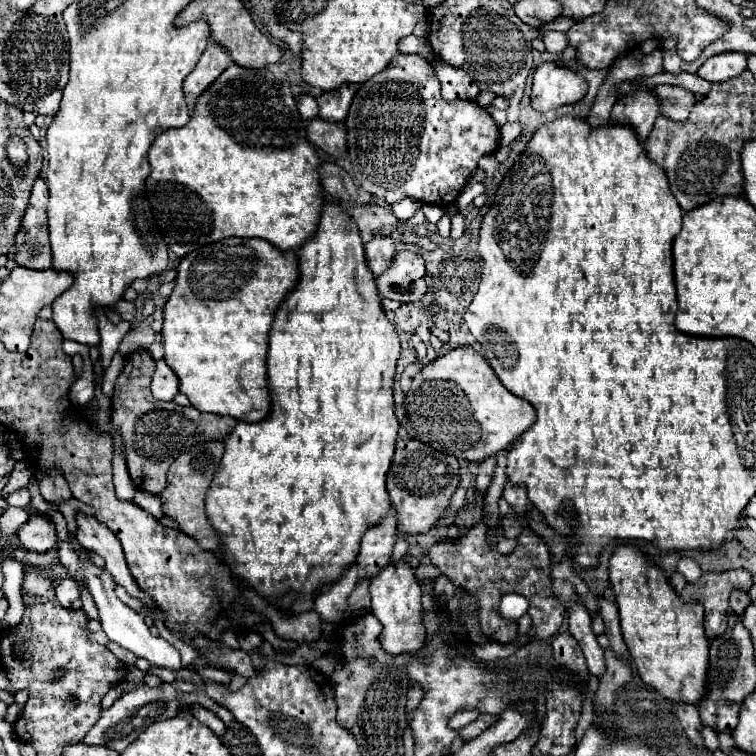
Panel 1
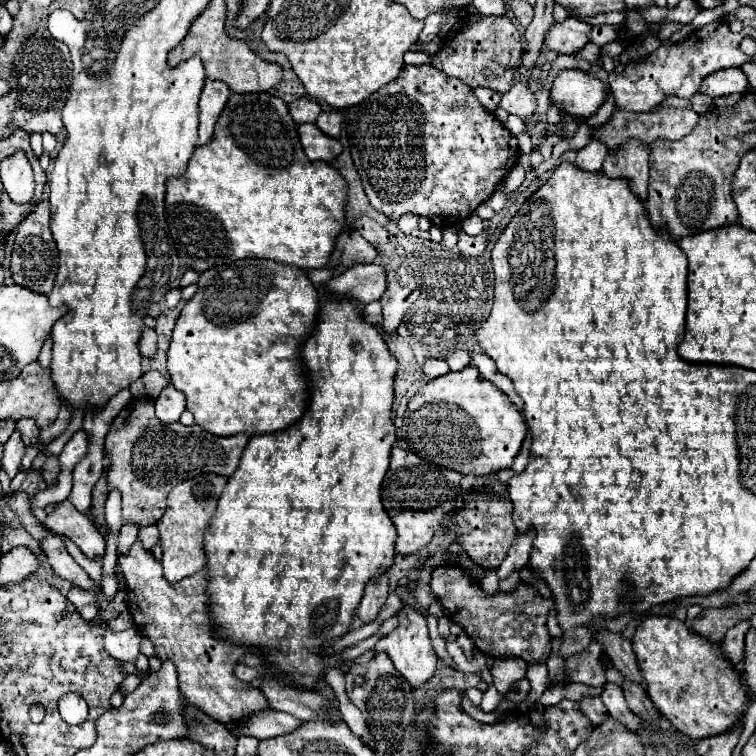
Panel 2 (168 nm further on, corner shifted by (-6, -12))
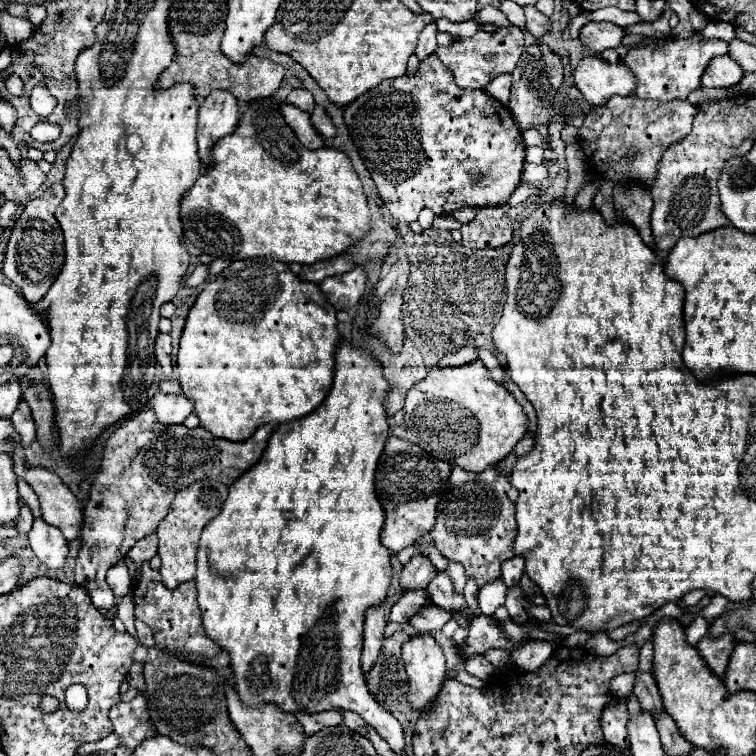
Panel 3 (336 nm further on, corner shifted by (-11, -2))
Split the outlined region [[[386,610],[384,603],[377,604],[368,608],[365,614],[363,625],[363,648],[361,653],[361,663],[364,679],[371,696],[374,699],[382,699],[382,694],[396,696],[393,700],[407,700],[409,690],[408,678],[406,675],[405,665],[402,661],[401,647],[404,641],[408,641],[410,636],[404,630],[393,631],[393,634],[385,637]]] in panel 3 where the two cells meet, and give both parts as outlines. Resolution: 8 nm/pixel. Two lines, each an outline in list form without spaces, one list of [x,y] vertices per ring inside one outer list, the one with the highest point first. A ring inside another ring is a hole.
[[[384,603],[368,608],[363,625],[363,648],[361,653],[363,673],[371,670],[380,655],[386,626]]]
[[[404,630],[393,631],[392,635],[383,638],[380,655],[376,663],[373,664],[369,672],[363,673],[369,693],[374,699],[382,699],[380,697],[382,694],[386,694],[386,696],[390,694],[390,696],[396,696],[393,699],[394,702],[407,700],[409,685],[405,665],[402,661],[401,647],[404,641],[408,641],[408,639],[410,636]]]

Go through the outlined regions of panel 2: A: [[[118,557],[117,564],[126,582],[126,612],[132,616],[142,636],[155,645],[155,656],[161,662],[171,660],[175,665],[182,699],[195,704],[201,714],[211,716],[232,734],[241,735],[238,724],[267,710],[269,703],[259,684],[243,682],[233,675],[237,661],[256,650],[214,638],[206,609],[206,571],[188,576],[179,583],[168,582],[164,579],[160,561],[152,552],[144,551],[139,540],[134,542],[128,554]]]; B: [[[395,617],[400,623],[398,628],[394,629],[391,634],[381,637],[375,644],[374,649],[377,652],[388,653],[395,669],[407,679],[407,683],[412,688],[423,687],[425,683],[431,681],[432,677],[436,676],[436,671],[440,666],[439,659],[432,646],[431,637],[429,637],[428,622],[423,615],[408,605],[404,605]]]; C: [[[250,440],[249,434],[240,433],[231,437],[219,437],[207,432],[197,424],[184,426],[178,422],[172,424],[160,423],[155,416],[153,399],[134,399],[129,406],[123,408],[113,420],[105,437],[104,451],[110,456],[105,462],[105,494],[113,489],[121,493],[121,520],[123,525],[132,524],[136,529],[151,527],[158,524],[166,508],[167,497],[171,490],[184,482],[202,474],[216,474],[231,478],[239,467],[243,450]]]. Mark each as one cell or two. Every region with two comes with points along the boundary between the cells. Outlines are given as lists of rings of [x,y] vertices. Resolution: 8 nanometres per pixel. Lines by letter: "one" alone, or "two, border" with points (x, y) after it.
A: one
B: one
C: one

